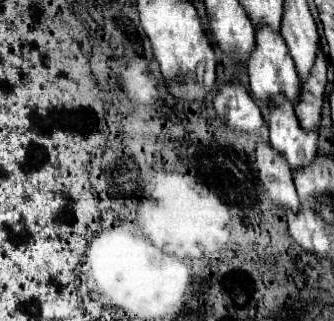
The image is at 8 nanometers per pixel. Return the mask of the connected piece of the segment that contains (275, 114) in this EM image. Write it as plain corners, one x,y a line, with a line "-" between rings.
274,96
274,108
270,110
270,144
282,154
292,174
300,168
308,168
318,154
318,134
304,132
298,126
292,104
284,96

